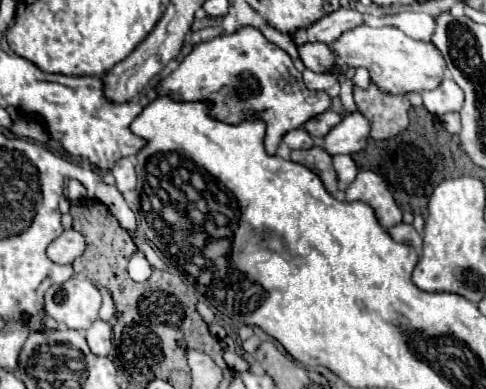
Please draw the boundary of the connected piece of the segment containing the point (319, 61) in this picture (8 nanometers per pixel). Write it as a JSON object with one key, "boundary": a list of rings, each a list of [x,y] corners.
{"boundary":[[[304,43],[296,45],[296,49],[308,69],[316,69],[320,73],[320,69],[328,69],[328,65],[332,65],[332,51],[326,43]]]}

